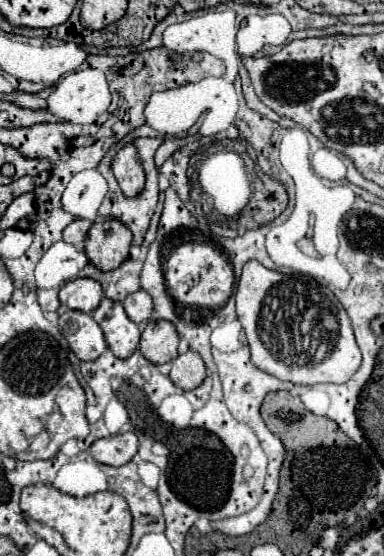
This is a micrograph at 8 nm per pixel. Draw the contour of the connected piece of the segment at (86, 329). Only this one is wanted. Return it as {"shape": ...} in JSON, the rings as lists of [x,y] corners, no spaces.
{"shape":[[[82,311],[62,313],[60,333],[80,361],[94,361],[108,349],[100,325]]]}

